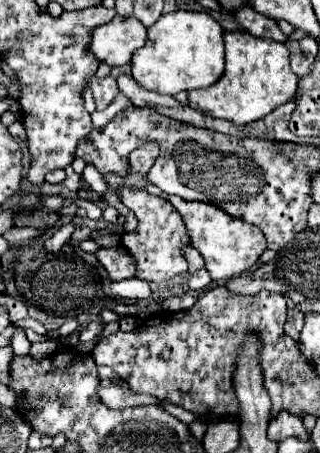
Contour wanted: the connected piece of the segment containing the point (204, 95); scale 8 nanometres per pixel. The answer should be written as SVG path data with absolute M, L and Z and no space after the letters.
M231 31L231 33L225 33L225 73L223 77L211 87L189 91L189 105L211 117L219 117L235 125L247 125L247 123L263 119L275 107L291 101L297 93L297 83L299 83L299 77L289 69L289 49L285 47L285 43L253 37L247 31Z

